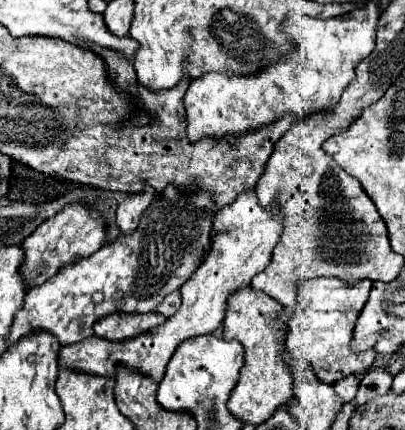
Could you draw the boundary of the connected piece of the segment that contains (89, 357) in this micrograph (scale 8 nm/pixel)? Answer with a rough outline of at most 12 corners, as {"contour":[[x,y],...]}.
{"contour":[[256,188],[216,214],[212,248],[162,326],[128,340],[90,336],[58,362],[160,382],[180,342],[212,334],[284,232]]}

